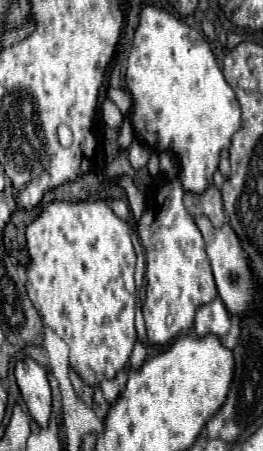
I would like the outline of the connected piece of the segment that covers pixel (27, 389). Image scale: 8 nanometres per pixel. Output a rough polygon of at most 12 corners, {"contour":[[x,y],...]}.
{"contour":[[34,359],[16,363],[16,383],[32,419],[48,427],[52,393]]}

